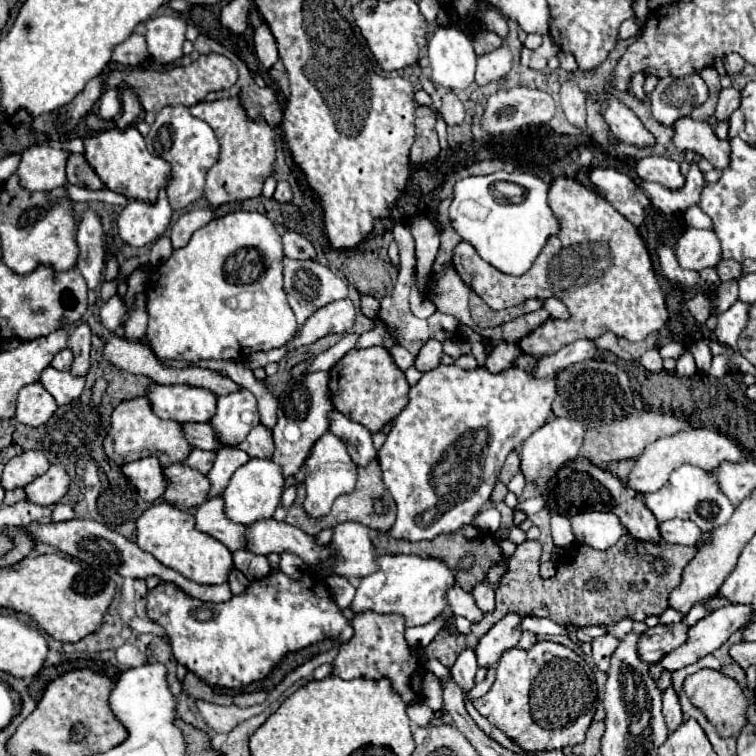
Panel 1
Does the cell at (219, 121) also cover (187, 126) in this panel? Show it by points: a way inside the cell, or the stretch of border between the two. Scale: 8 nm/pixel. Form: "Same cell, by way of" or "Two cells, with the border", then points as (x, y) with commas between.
Two cells, with the border (189, 107), (191, 114), (195, 118), (204, 120), (213, 129), (220, 144), (219, 157), (206, 175), (203, 200)

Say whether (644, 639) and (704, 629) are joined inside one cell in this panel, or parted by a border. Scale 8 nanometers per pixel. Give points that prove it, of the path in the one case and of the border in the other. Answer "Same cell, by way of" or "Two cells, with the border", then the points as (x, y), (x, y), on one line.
Two cells, with the border (650, 665), (659, 662), (665, 654), (684, 644), (687, 641), (688, 627)

